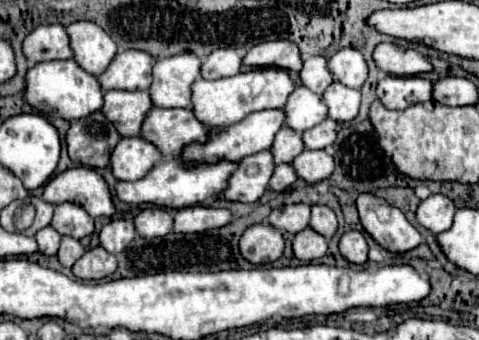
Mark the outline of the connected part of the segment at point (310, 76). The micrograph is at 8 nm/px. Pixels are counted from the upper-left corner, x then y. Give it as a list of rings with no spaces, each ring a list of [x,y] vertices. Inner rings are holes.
[[[310,56],[304,60],[304,66],[300,70],[300,80],[306,88],[318,94],[324,94],[324,90],[334,82],[332,74],[328,72],[326,58],[322,56]]]

